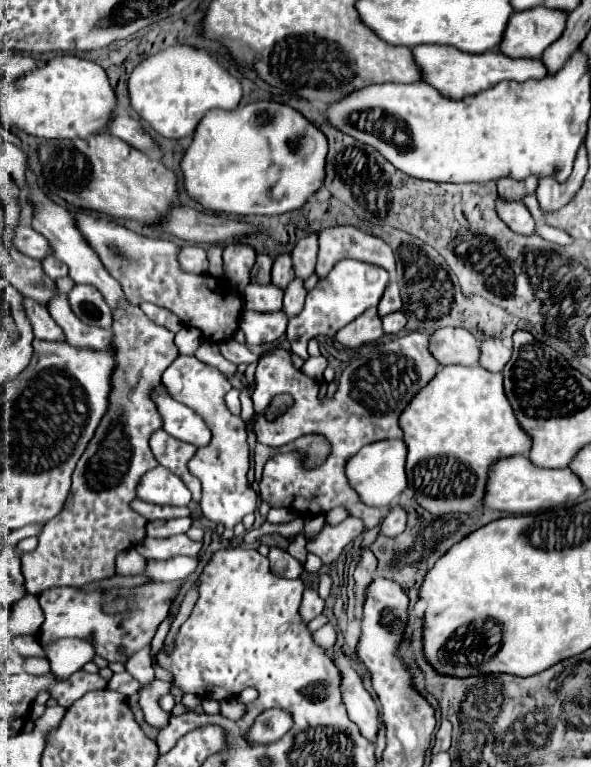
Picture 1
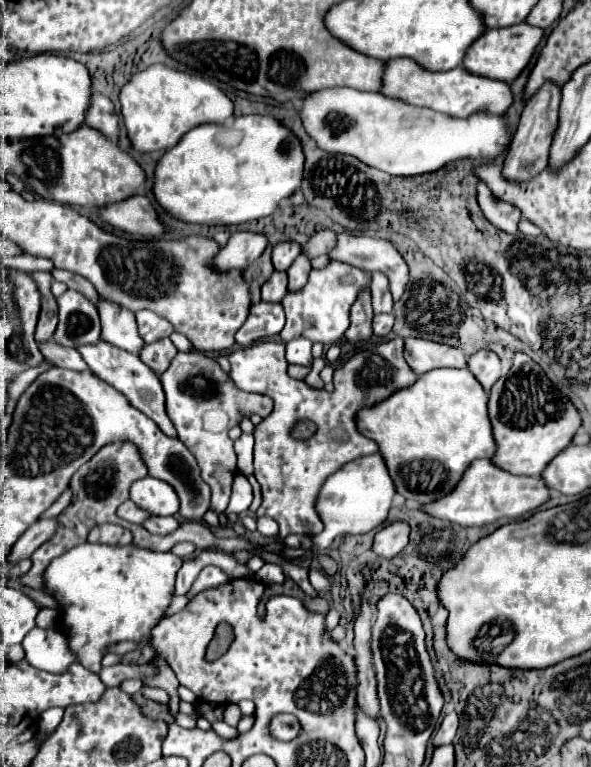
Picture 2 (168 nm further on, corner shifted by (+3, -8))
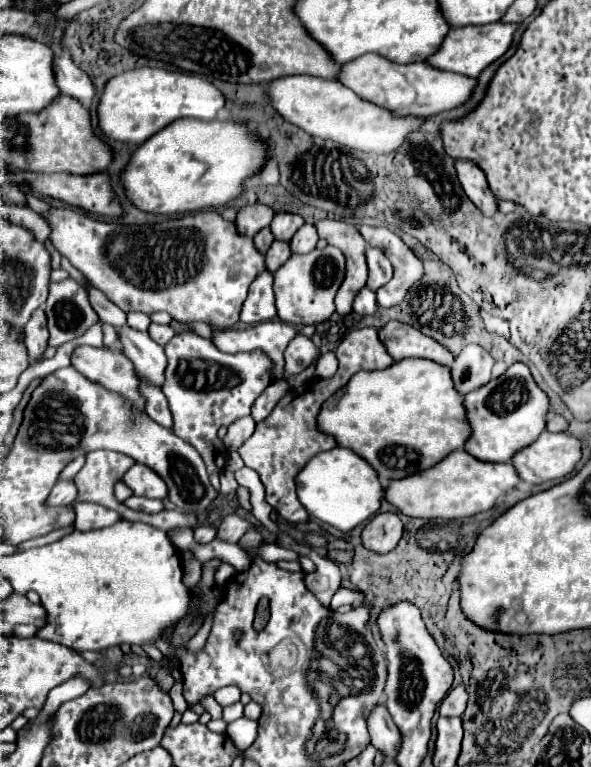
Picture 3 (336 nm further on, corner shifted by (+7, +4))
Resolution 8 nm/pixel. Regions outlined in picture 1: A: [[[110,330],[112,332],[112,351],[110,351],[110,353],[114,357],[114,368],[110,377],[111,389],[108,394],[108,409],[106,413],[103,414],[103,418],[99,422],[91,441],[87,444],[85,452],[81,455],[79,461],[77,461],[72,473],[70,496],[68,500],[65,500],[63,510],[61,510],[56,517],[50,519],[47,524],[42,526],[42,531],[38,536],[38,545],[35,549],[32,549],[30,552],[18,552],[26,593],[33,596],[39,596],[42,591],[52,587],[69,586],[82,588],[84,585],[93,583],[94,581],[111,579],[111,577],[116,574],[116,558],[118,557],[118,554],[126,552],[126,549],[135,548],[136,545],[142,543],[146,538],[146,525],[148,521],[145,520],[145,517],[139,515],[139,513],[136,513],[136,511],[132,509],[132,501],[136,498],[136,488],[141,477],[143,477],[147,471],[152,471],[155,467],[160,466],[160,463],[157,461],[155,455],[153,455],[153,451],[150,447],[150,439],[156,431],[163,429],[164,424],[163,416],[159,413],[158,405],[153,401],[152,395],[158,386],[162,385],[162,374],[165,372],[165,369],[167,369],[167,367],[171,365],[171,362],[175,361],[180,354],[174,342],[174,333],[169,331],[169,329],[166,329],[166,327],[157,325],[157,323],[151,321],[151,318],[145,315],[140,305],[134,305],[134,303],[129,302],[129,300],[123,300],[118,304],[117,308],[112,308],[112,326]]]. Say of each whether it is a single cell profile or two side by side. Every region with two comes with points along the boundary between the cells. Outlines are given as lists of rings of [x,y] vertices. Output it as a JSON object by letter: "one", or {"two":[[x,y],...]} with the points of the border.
{"A":"one"}

